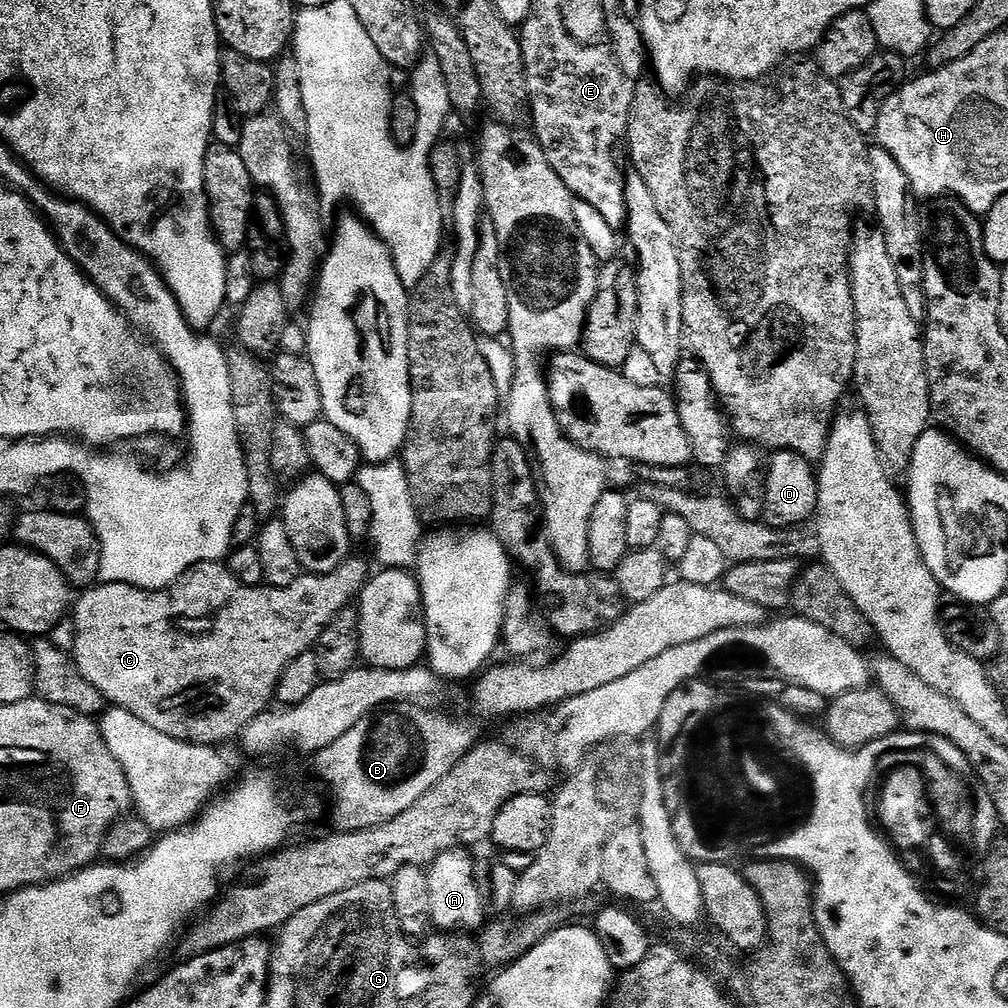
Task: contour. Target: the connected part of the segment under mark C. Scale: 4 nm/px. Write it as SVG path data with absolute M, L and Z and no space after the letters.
M349 558L344 561L343 564L339 564L333 572L322 572L319 574L301 574L294 583L290 586L282 586L281 588L273 588L271 586L257 586L255 584L243 584L238 582L238 578L234 578L234 574L228 569L227 563L217 562L214 560L204 560L200 564L196 564L193 568L188 568L176 581L168 588L157 588L155 590L151 588L132 588L128 584L105 584L103 582L97 583L95 586L89 587L87 590L79 593L78 599L74 604L74 619L76 622L76 641L72 647L74 657L76 656L76 664L74 660L74 668L78 673L81 680L90 682L98 691L102 693L105 701L108 701L111 705L121 708L122 710L130 710L130 714L138 714L138 718L142 718L142 722L149 723L150 726L154 726L156 730L162 730L164 734L170 734L172 738L178 738L182 742L190 742L191 744L211 744L213 746L224 746L227 740L232 740L241 735L250 722L254 722L254 718L258 718L258 714L269 711L270 705L273 703L276 687L278 682L282 678L282 674L286 670L286 666L290 666L290 662L294 662L294 658L298 658L302 654L313 651L318 642L318 638L322 634L322 630L326 630L326 626L334 618L334 614L338 614L338 610L349 607L359 597L360 591L364 589L365 584L370 579L370 571L368 572L368 564L364 560L355 560L355 558Z

